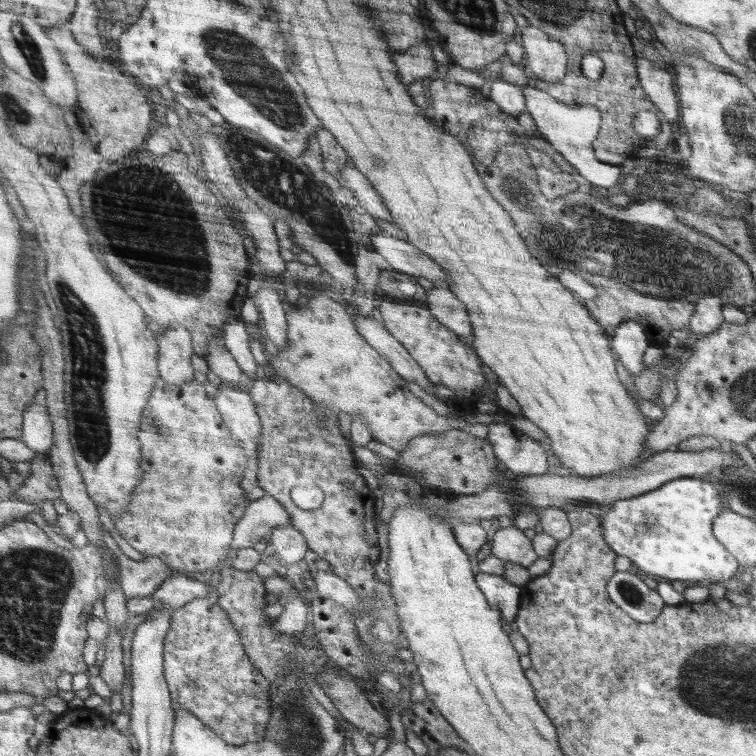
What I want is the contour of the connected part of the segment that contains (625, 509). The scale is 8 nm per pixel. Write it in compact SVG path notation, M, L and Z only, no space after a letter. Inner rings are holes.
M699 476L683 477L656 490L616 501L610 511L602 515L603 538L612 550L628 557L635 568L656 579L729 585L729 580L743 568L739 559L715 538L715 518L725 508L722 492L715 484Z

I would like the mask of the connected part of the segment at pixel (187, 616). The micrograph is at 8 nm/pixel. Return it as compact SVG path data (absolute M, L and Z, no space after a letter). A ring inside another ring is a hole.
M196 598L195 601L188 603L184 608L178 609L172 619L172 628L170 634L167 636L165 654L165 674L171 687L171 694L174 700L175 708L190 708L198 718L203 719L210 728L214 729L220 735L224 742L231 743L234 746L248 745L249 743L260 742L264 736L264 728L268 722L268 681L266 677L262 676L259 669L247 656L247 649L243 645L243 638L240 637L240 631L236 629L235 623L232 622L231 615L224 611L222 607L209 598Z

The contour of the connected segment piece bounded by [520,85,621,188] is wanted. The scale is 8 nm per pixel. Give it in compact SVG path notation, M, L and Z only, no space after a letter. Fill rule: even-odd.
M532 85L520 86L524 91L524 102L526 112L534 119L534 124L539 133L564 157L582 178L587 178L593 185L610 188L615 186L621 170L619 165L606 164L600 162L594 154L592 142L597 140L601 125L600 111L590 104L582 106L568 106L563 102L558 102L553 95L538 90Z

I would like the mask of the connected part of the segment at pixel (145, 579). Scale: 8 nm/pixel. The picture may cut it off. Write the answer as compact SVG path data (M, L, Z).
M115 547L115 552L121 562L122 584L129 600L134 598L152 597L160 590L160 586L176 573L174 568L170 568L170 564L166 564L162 558L146 557L143 561L136 561L132 558L128 558L128 556L119 548Z

